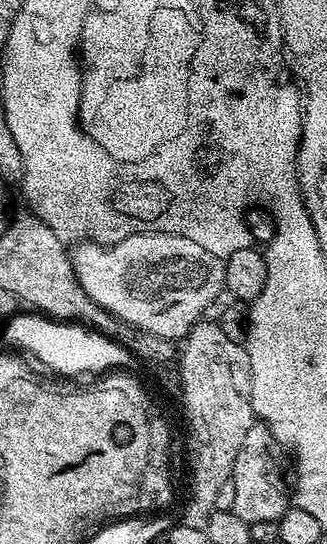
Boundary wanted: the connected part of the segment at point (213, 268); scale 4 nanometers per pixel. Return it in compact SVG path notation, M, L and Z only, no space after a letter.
M132 233L114 245L81 243L74 249L74 275L90 299L121 323L135 325L143 333L152 333L153 327L161 329L161 323L151 325L149 321L153 315L163 315L163 301L173 301L173 293L203 287L225 288L224 260L174 233Z

